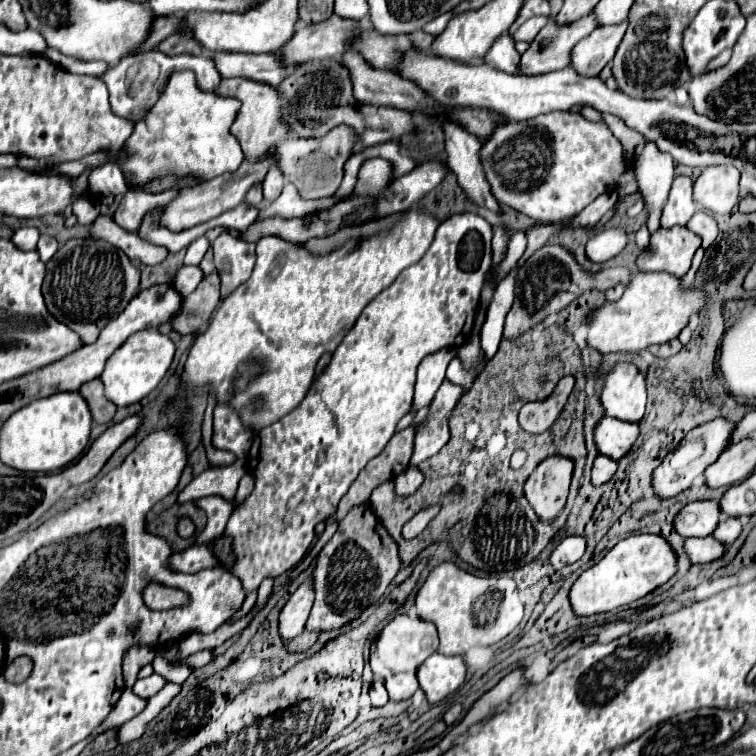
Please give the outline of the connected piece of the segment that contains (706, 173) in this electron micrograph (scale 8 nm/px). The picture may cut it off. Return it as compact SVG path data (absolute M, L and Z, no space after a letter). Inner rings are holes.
M708 166L694 182L694 202L712 214L730 214L740 200L740 174L734 166Z

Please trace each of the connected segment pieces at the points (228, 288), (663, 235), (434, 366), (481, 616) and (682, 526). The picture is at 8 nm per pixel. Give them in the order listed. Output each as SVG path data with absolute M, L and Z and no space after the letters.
M228 228L212 242L214 264L222 280L222 298L248 280L256 262L256 244L242 242Z
M686 226L658 228L650 234L650 246L638 256L636 268L642 272L668 272L682 278L688 272L700 242L700 236Z
M442 348L442 352L434 352L434 356L426 356L426 360L422 360L422 364L418 366L418 380L412 408L420 410L434 398L438 386L444 380L446 366L454 356L456 356L454 348Z
M444 560L430 570L428 578L424 580L424 584L420 586L420 590L416 594L414 606L416 606L416 612L422 620L428 620L438 628L438 636L440 636L438 652L446 654L446 656L454 656L454 654L462 656L472 646L490 646L490 644L500 642L520 624L522 614L524 614L524 604L520 602L520 594L518 594L514 580L504 582L502 588L494 588L486 576L470 574L468 570L460 568L452 560Z
M696 500L686 504L674 518L680 536L710 536L720 518L720 506L714 500Z

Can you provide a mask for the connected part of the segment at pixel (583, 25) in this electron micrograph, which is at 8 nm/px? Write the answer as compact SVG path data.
M584 16L572 24L558 26L552 20L536 34L530 48L522 54L522 74L546 74L570 64L570 50L598 26L594 16Z

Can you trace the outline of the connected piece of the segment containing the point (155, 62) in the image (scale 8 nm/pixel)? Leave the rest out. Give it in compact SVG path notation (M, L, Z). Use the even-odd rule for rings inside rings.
M150 50L150 52L140 52L140 54L130 54L126 58L120 60L120 64L108 68L100 80L104 80L104 84L110 90L110 104L112 104L112 112L118 116L126 116L134 122L138 122L160 98L160 94L166 88L168 78L178 72L178 70L192 70L196 74L198 86L202 90L214 92L218 88L218 84L222 82L222 76L218 76L218 70L214 68L214 58L208 54L180 54L180 56L166 56L158 50Z

